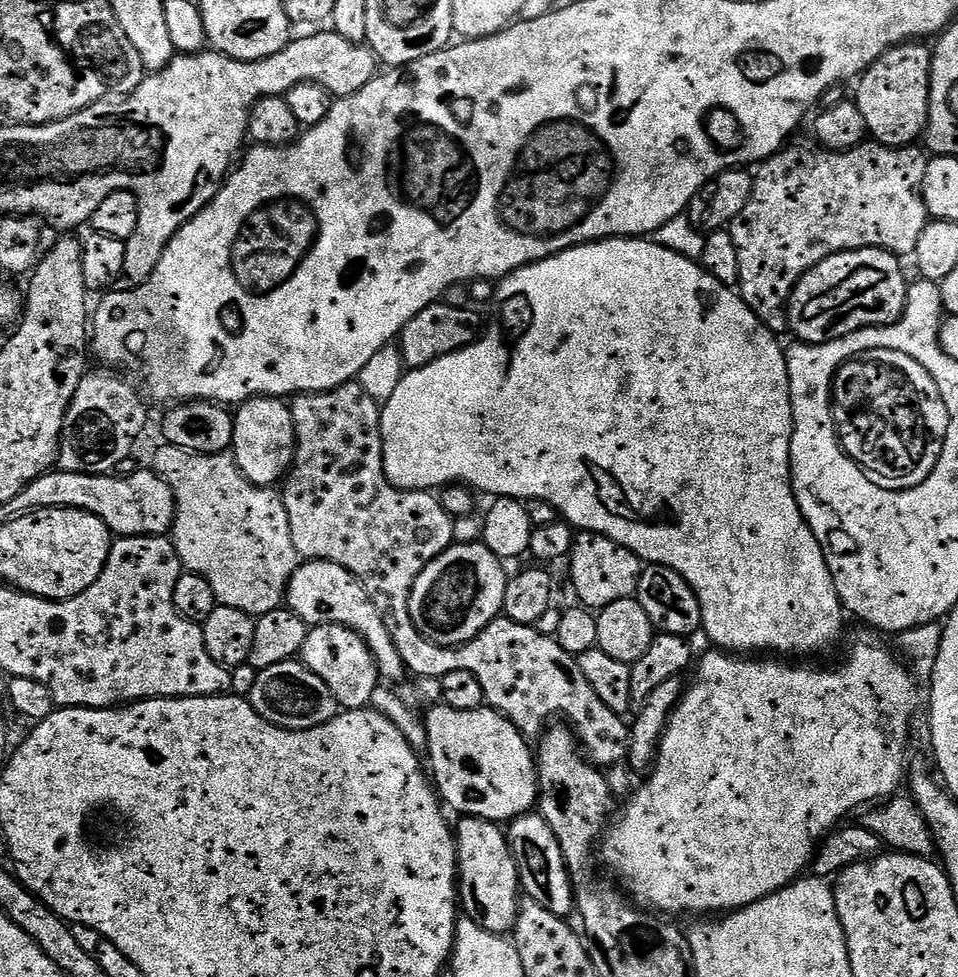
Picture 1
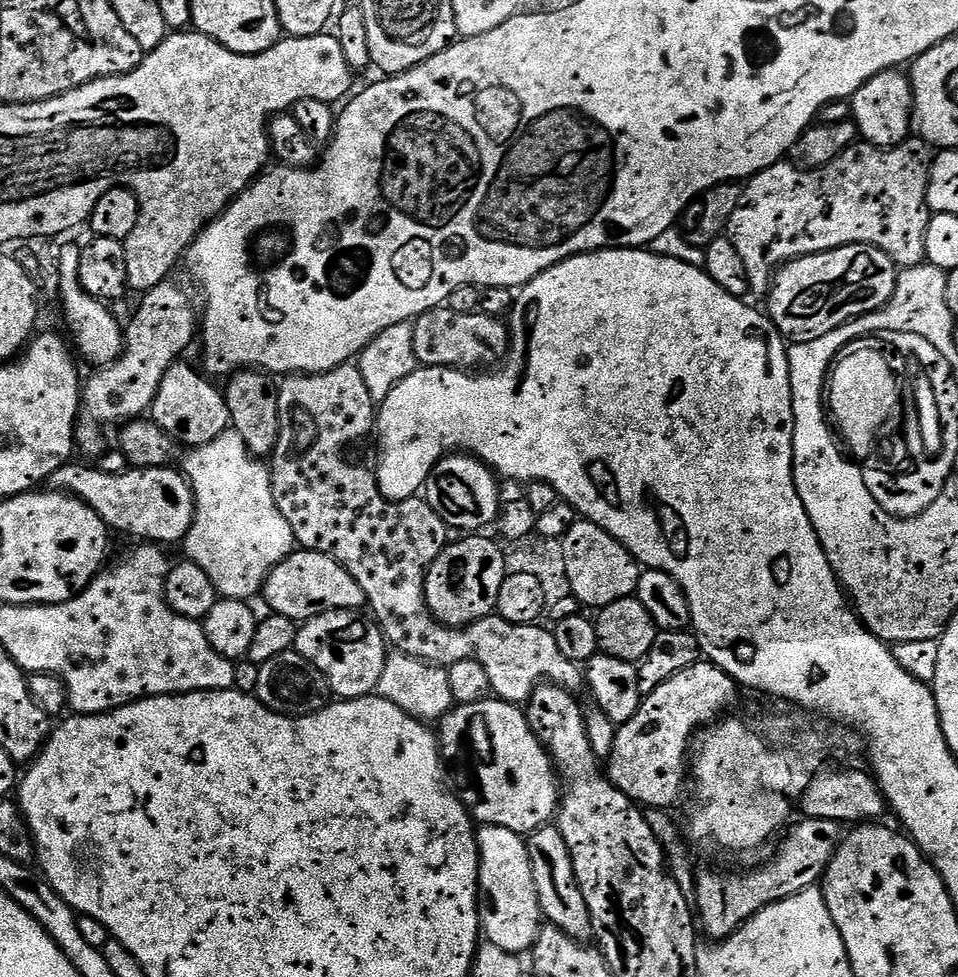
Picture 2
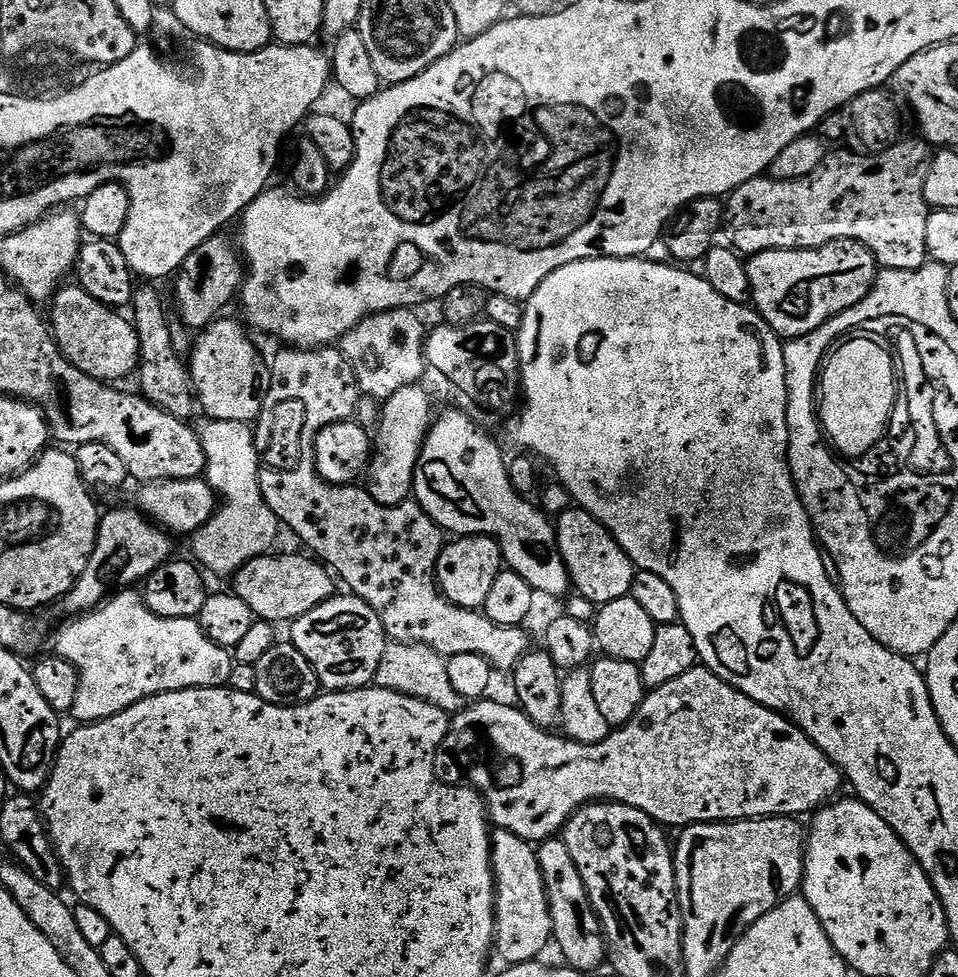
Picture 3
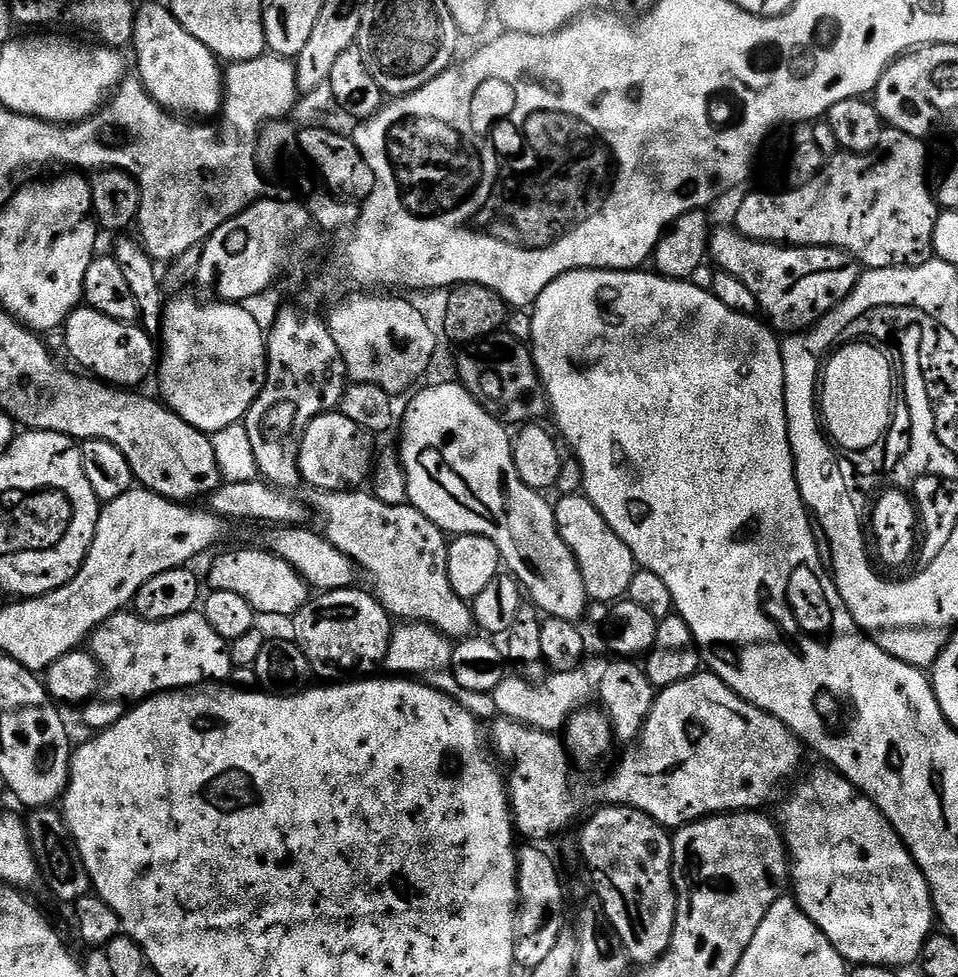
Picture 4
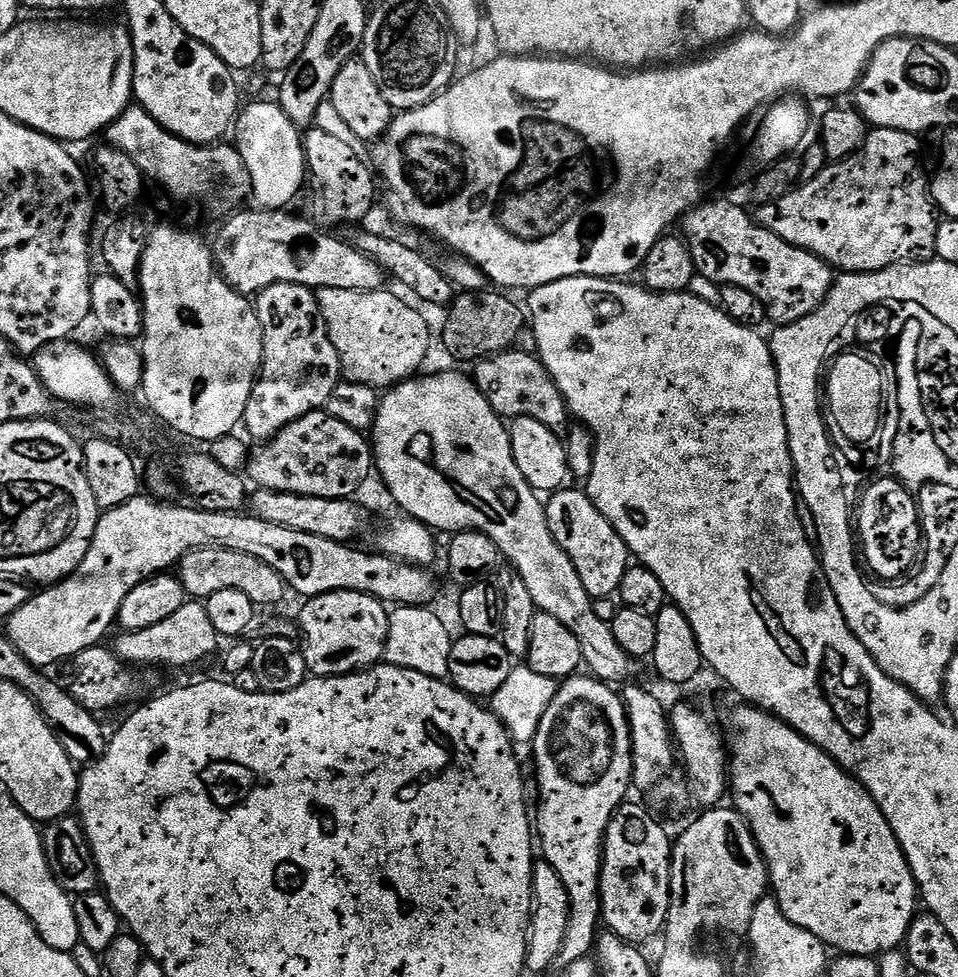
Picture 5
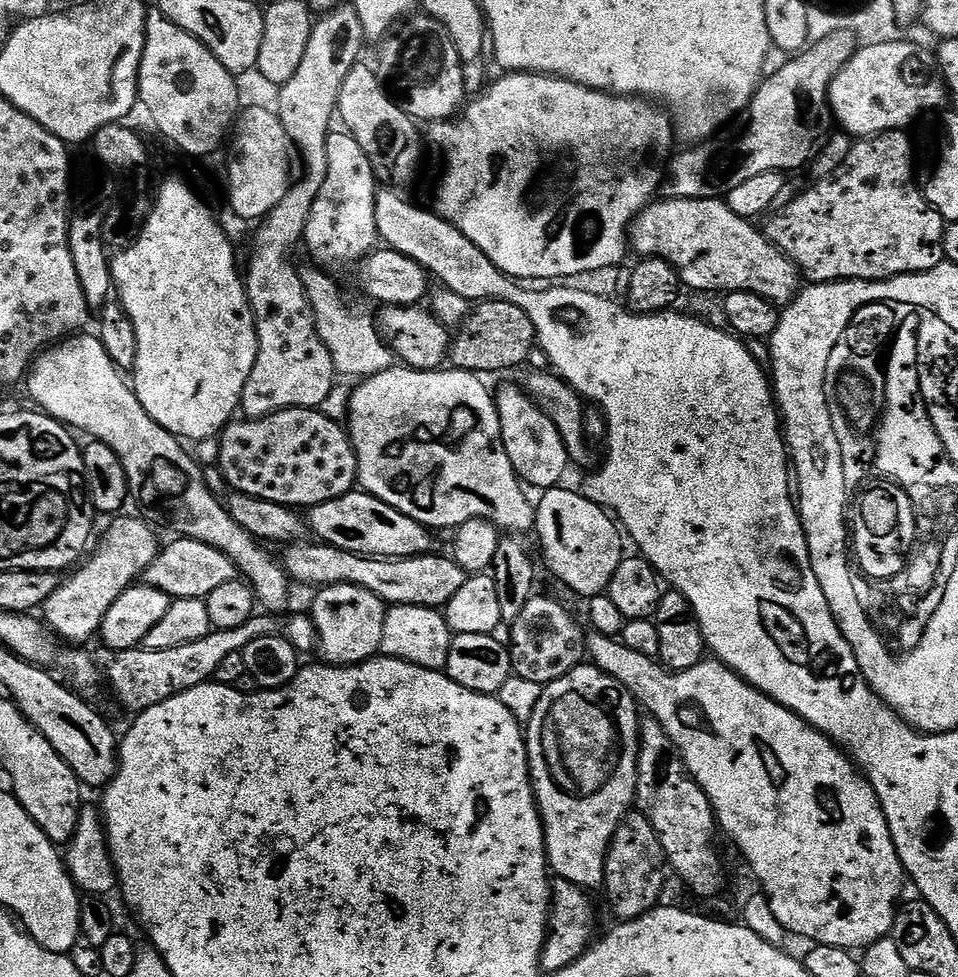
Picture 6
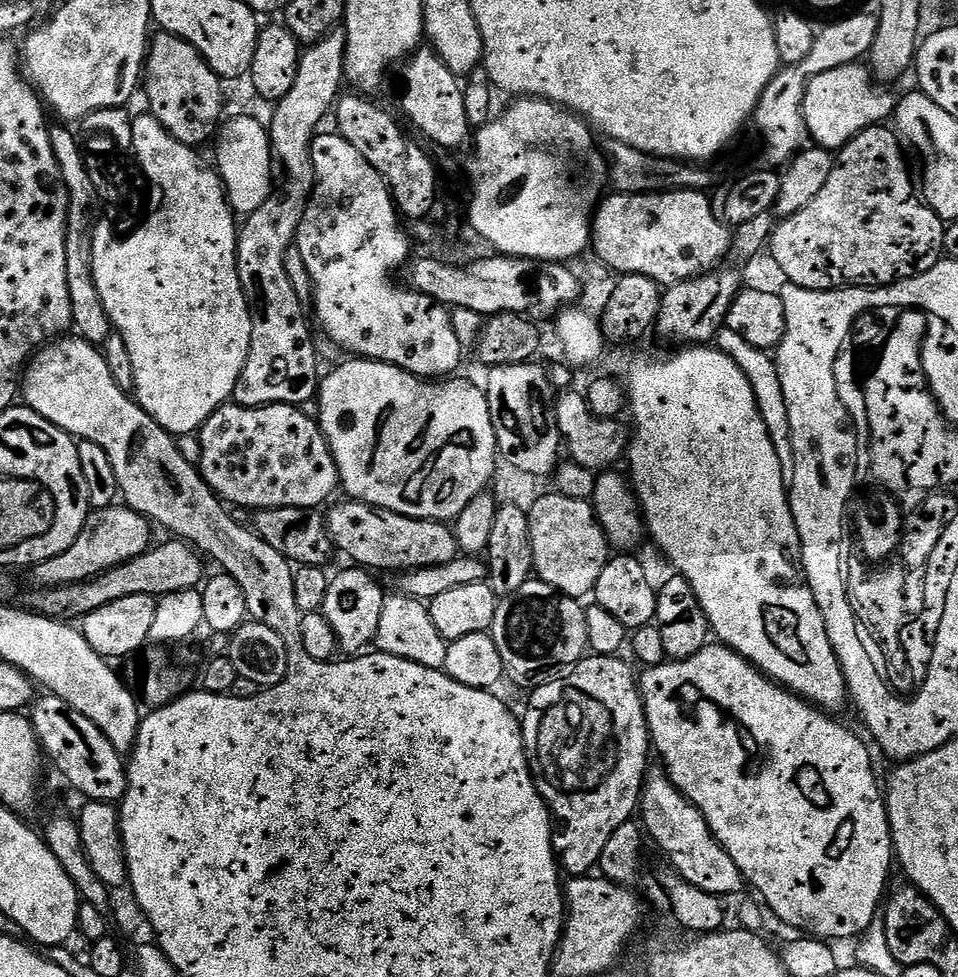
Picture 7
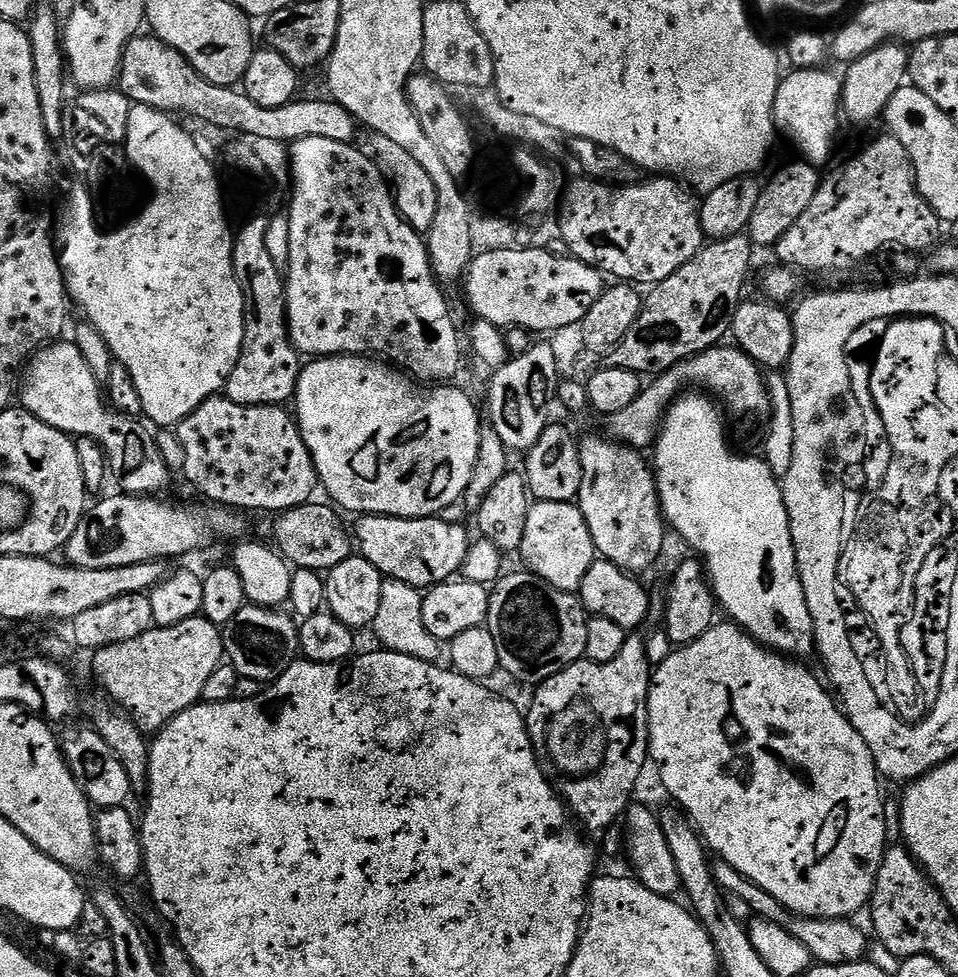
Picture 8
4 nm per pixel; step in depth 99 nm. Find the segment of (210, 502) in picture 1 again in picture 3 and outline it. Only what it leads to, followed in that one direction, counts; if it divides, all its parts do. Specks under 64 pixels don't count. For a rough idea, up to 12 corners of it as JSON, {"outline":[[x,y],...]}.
{"outline":[[253,427],[200,432],[204,476],[228,505],[193,535],[195,559],[231,577],[282,524],[260,493]]}

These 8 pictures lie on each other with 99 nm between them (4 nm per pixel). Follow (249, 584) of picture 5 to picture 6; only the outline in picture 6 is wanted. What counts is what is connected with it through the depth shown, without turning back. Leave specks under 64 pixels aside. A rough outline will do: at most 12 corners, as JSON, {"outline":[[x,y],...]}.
{"outline":[[172,538],[143,583],[173,600],[204,600],[234,582],[214,546]]}

